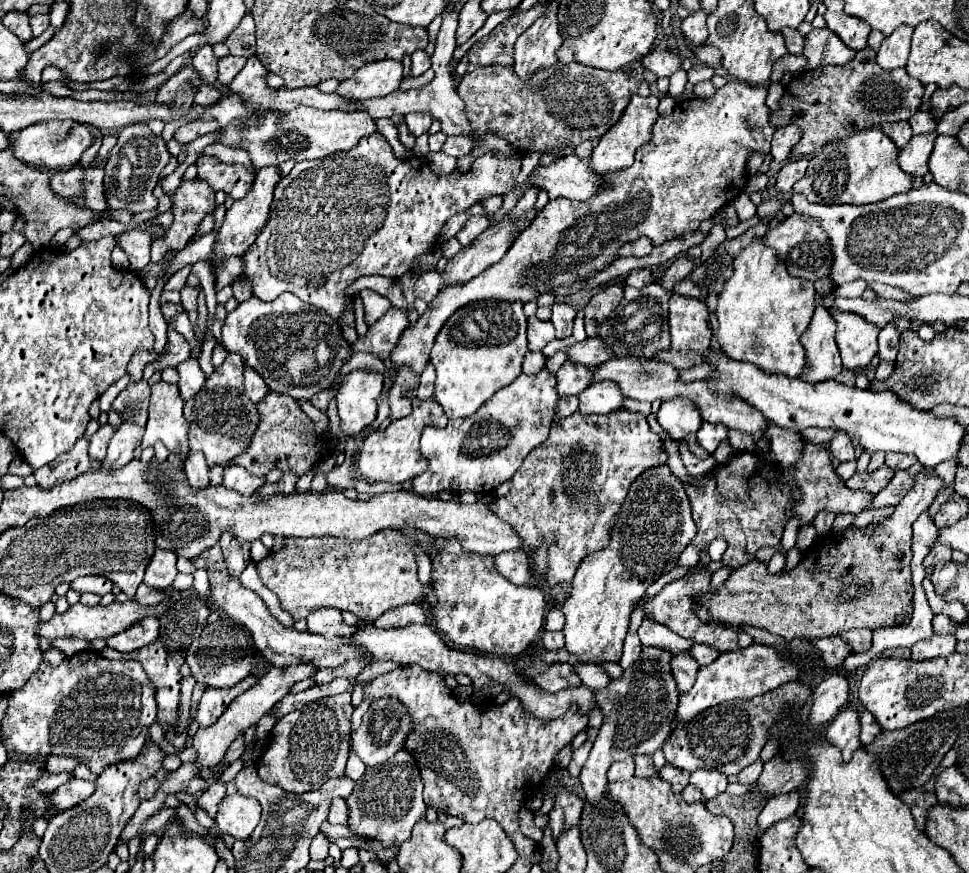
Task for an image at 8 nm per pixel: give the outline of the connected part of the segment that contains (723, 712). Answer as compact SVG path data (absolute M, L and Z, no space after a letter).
M793 682L751 700L733 700L707 708L705 712L689 720L685 726L679 724L671 732L669 740L665 740L663 744L665 760L671 766L687 772L703 768L703 770L719 770L725 776L739 774L745 766L753 764L759 758L759 752L767 742L767 734L775 724L775 720L781 716L781 712L787 706L799 706L807 702L809 692L811 692L809 686Z

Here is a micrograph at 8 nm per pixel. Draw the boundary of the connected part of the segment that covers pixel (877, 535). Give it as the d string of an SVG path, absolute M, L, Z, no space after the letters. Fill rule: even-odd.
M923 470L915 476L915 488L895 506L895 512L891 518L883 520L873 532L873 536L865 536L865 528L847 528L845 532L835 532L831 536L819 536L813 542L813 548L809 552L803 552L801 562L793 570L783 570L777 574L771 574L767 570L767 564L761 564L757 560L737 568L731 572L727 582L721 586L719 594L711 596L707 592L699 598L699 604L705 604L709 608L711 620L715 622L727 622L727 624L751 624L763 630L769 630L773 634L779 634L785 642L801 638L801 640L815 640L815 638L829 638L839 636L853 628L863 630L879 630L879 628L891 628L907 622L907 618L913 614L913 584L911 584L911 524L919 518L921 512L929 508L933 498L943 488L943 480L937 476L931 476L929 470ZM857 584L861 588L861 594L857 598L841 598L843 588Z

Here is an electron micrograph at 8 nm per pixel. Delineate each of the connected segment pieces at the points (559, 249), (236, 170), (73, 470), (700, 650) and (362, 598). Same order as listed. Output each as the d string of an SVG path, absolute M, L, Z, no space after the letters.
M729 80L723 88L715 92L713 98L707 100L691 98L691 100L677 102L673 114L659 116L659 120L653 126L651 142L643 144L637 150L635 164L631 168L601 176L599 190L595 192L595 196L591 196L585 202L567 200L567 198L549 200L547 206L541 210L541 216L537 216L537 220L533 220L533 224L529 224L517 236L509 252L497 264L481 272L477 278L469 280L465 286L457 284L445 288L431 302L427 312L403 332L399 344L391 352L391 360L397 366L397 370L405 364L413 368L413 372L421 374L425 364L429 362L429 352L441 326L455 310L459 310L469 302L487 300L487 298L529 302L539 294L547 292L549 288L569 286L577 280L587 280L589 276L593 276L595 270L601 270L607 264L611 264L617 258L617 250L629 240L647 236L653 242L653 246L659 246L667 240L683 238L685 234L697 232L701 220L713 218L745 188L747 160L751 158L751 154L755 152L769 154L775 126L769 122L771 110L767 108L765 98L767 98L767 86L751 86L739 80Z
M201 156L197 160L197 168L199 168L199 180L211 184L215 192L223 190L233 200L241 200L249 192L255 180L255 172L239 164L223 164L215 156Z
M81 436L75 446L67 452L63 452L61 456L57 456L51 464L39 468L35 472L35 478L37 478L37 484L45 490L53 488L55 484L59 482L65 482L65 480L73 480L77 476L81 476L83 472L87 470L93 470L93 468L99 468L101 462L99 460L93 460L89 454L87 454L87 446L89 446L89 440L85 436Z
M695 642L693 648L689 650L689 656L693 656L699 662L699 666L705 666L705 664L711 664L719 656L719 650L715 650L707 644L697 644Z
M383 530L361 542L353 540L317 540L317 538L285 538L285 546L279 552L271 552L267 558L257 562L261 582L273 590L293 620L303 620L311 610L317 608L339 608L349 610L365 622L375 622L381 614L423 600L423 584L417 578L417 564L413 554L415 540L405 536L401 530Z

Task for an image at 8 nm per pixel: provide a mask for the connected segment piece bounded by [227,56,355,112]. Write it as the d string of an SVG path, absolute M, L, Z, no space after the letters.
M251 56L245 64L245 68L237 74L237 78L231 80L229 94L241 96L241 100L245 100L245 104L257 108L257 110L279 110L279 112L289 112L297 106L313 106L313 108L321 108L321 110L345 110L345 112L353 112L355 104L337 96L337 94L323 94L317 88L297 88L297 90L287 90L287 88L271 88L267 84L267 74L269 70L257 60L257 56Z

